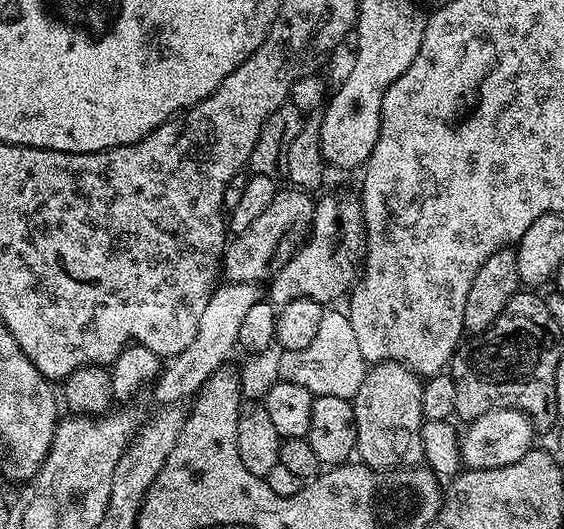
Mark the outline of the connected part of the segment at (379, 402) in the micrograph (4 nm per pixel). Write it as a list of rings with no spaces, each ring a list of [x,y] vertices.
[[[376,363],[367,370],[352,400],[356,417],[356,455],[376,471],[393,471],[414,465],[423,458],[422,410],[420,393],[423,380],[403,363]]]

